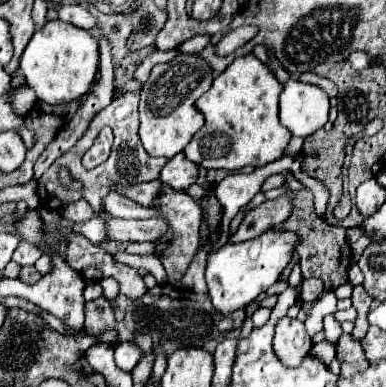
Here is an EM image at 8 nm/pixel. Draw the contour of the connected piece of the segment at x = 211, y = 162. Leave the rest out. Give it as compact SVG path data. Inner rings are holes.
M254 55L238 57L196 101L196 107L204 113L206 121L186 145L184 155L200 167L228 171L246 165L264 167L276 161L290 139L290 131L278 121L278 99L282 91L284 85L262 61Z

